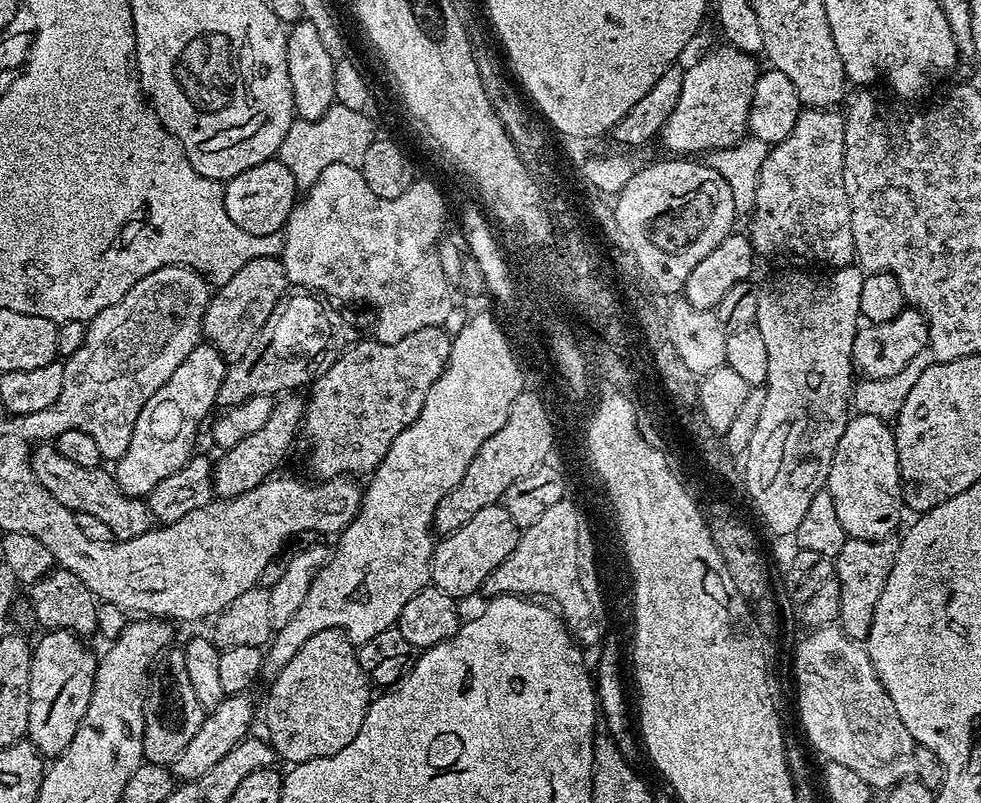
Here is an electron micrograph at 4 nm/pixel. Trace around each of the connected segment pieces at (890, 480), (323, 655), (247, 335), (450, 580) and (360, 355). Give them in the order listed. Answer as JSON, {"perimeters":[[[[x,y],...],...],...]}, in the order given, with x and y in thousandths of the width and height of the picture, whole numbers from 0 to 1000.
{"perimeters":[[[[876,516],[865,522],[846,575],[842,611],[850,620],[850,636],[854,640],[854,650],[858,650],[861,669],[898,672],[910,666],[913,656],[918,656],[917,636],[924,633],[922,608],[917,604],[913,545],[902,524]]],[[[345,782],[324,785],[320,795],[312,795],[308,809],[292,824],[292,829],[276,848],[273,873],[267,877],[267,897],[273,905],[271,920],[280,933],[286,948],[295,946],[301,954],[308,949],[316,949],[320,944],[332,944],[336,939],[345,939],[352,929],[357,929],[369,909],[369,899],[375,888],[375,879],[381,870],[381,857],[375,842],[369,834],[364,803],[356,797],[352,787]]],[[[272,319],[259,321],[259,326],[251,326],[251,331],[247,331],[247,336],[239,341],[239,346],[217,362],[216,374],[210,381],[208,392],[207,422],[218,430],[229,448],[246,448],[256,436],[267,406],[271,406],[271,396],[279,391],[279,381],[285,379],[295,359],[288,323]]],[[[513,626],[501,628],[492,635],[487,635],[471,660],[460,663],[458,667],[449,667],[443,674],[440,685],[440,720],[439,726],[446,735],[462,745],[481,742],[492,733],[497,716],[528,680],[530,674],[530,656],[520,645]]],[[[452,407],[422,411],[406,426],[391,428],[385,421],[371,423],[368,428],[360,427],[350,443],[343,445],[334,458],[318,474],[310,504],[308,524],[309,542],[314,542],[314,573],[318,577],[319,594],[326,598],[338,598],[341,593],[367,595],[367,592],[378,590],[389,575],[393,560],[430,516],[430,501],[438,491],[438,481],[453,465],[457,455],[461,418],[453,415]]]]}

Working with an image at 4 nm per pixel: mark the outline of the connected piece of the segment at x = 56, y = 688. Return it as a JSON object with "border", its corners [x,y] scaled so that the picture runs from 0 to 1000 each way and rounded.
{"border":[[[54,782],[44,788],[41,798],[36,798],[31,829],[31,899],[28,920],[32,922],[40,935],[49,944],[56,944],[71,929],[80,904],[85,899],[88,884],[92,879],[92,869],[96,864],[98,848],[99,813],[94,813],[85,802],[83,793],[65,782]]]}

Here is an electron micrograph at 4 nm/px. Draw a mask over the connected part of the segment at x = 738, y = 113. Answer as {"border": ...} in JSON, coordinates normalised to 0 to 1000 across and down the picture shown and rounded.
{"border":[[[741,52],[735,56],[697,85],[691,132],[687,132],[683,147],[679,147],[675,166],[675,176],[685,188],[682,191],[721,192],[730,184],[748,182],[759,168],[769,102],[777,85],[771,81],[772,71],[768,66],[747,60]]]}

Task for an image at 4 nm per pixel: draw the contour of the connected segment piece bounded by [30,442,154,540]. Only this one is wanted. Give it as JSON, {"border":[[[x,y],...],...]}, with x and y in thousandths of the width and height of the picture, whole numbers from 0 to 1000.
{"border":[[[53,550],[39,553],[32,559],[31,567],[33,588],[55,621],[75,639],[96,640],[96,645],[112,655],[117,671],[135,672],[156,656],[157,644],[150,626],[142,618],[128,616],[120,605],[117,592],[111,584],[109,588],[109,582],[80,580],[80,575],[71,575],[71,570],[59,562]]]}

